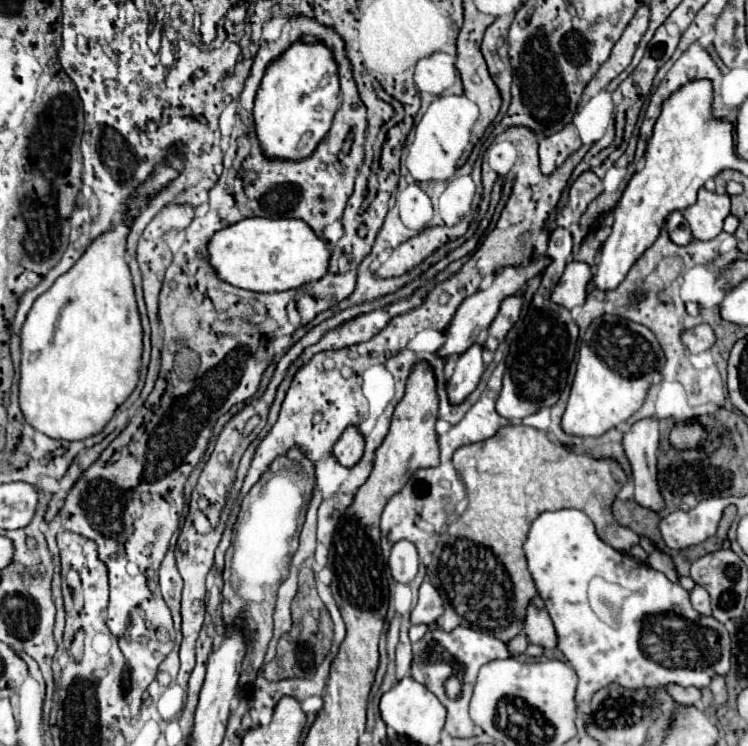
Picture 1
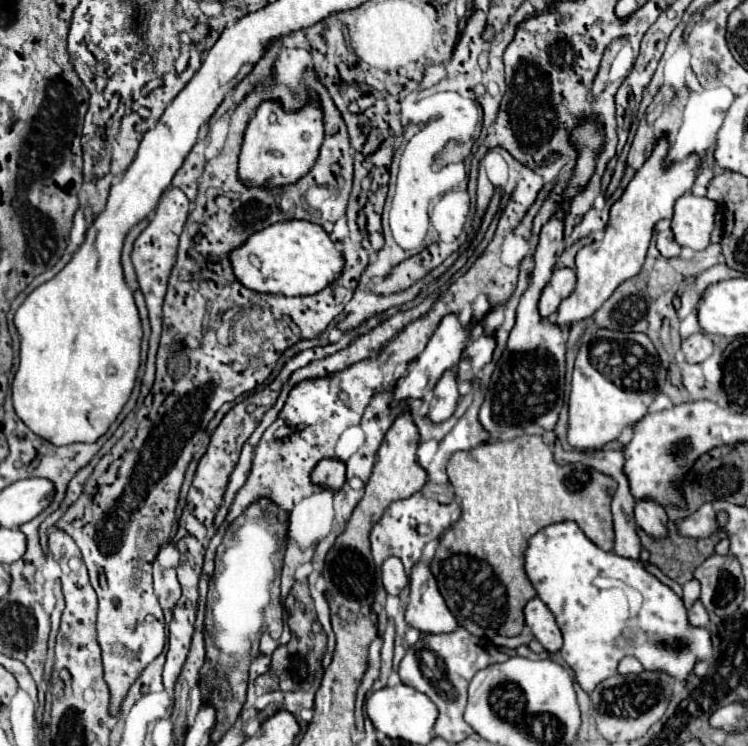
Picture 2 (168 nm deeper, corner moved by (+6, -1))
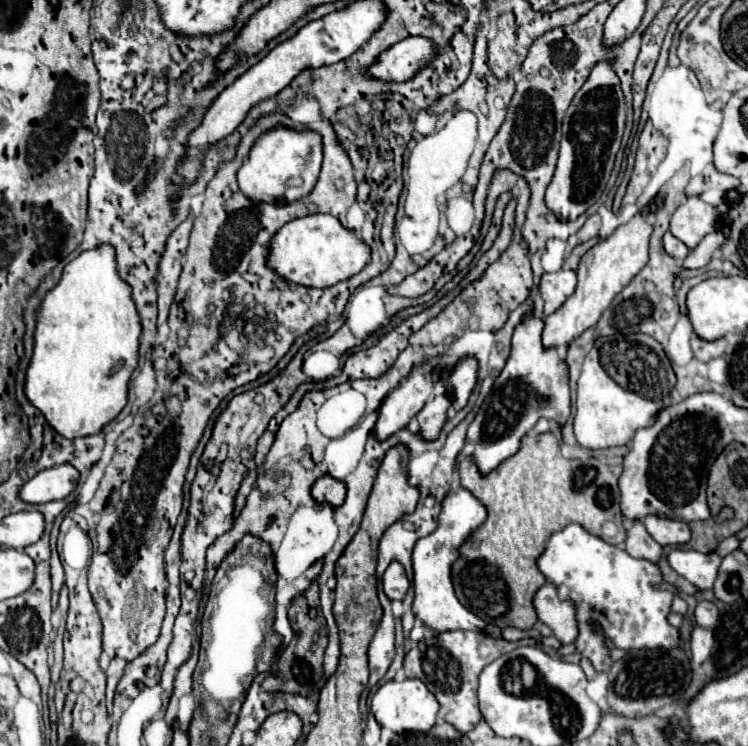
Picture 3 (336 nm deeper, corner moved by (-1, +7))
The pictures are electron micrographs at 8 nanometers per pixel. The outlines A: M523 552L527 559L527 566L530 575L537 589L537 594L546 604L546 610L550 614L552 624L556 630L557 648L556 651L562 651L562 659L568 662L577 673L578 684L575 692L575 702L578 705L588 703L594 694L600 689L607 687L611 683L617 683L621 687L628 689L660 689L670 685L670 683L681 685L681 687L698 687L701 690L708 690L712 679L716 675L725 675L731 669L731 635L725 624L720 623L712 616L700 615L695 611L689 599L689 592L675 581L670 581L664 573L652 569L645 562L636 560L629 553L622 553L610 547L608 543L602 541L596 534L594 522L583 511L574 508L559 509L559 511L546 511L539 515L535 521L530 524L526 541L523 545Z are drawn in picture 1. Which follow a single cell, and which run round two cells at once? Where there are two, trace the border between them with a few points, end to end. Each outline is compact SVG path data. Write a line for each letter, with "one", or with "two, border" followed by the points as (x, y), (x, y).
A: one

